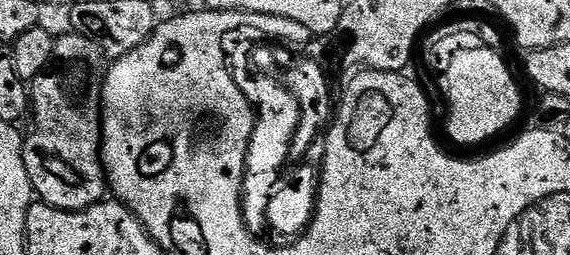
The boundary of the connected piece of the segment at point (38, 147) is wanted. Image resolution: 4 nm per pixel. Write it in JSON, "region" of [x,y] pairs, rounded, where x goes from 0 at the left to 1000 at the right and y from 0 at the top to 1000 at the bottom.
{"region":[[[116,129],[98,145],[86,251],[51,329],[63,510],[40,545],[40,624],[67,788],[102,824],[147,824],[182,788],[191,745],[177,631],[181,467],[170,318],[184,275],[184,216],[163,157]]]}

